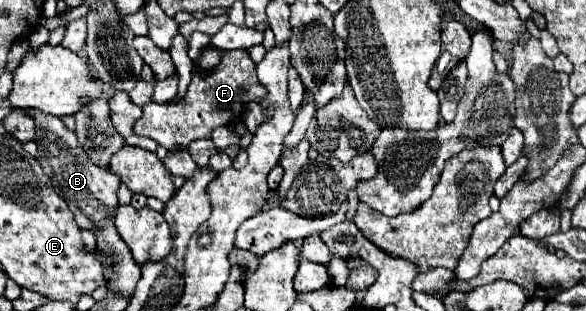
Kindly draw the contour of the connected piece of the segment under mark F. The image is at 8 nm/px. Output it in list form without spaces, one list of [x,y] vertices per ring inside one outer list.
[[[203,47],[199,59],[195,61],[193,79],[187,89],[187,95],[179,101],[151,101],[143,105],[143,115],[133,125],[135,135],[155,139],[167,151],[175,151],[179,147],[187,149],[189,143],[195,139],[209,139],[215,127],[229,125],[235,119],[239,119],[251,101],[263,101],[267,97],[267,89],[259,85],[255,77],[255,63],[249,57],[249,51],[223,51],[221,61],[215,67],[201,69],[199,61],[205,55],[205,51],[209,51],[209,47]]]

